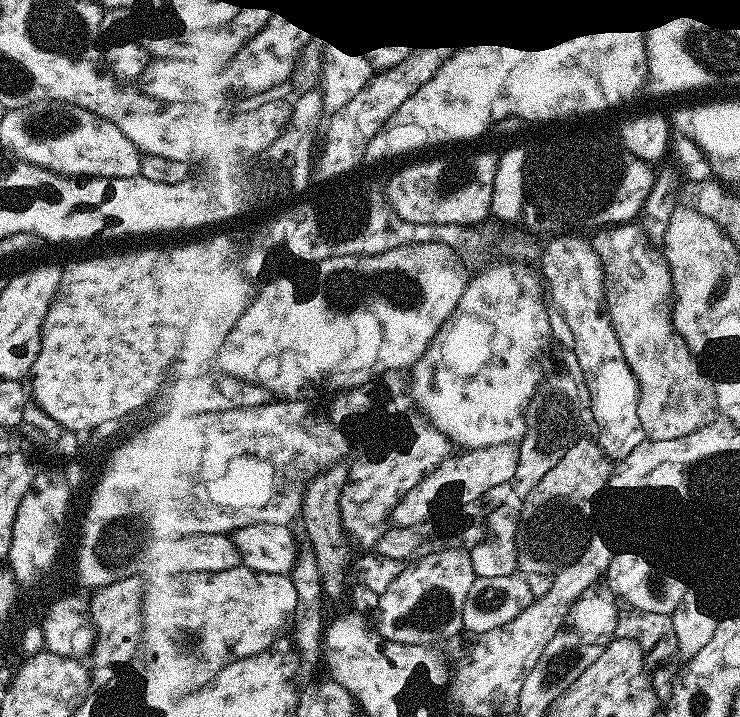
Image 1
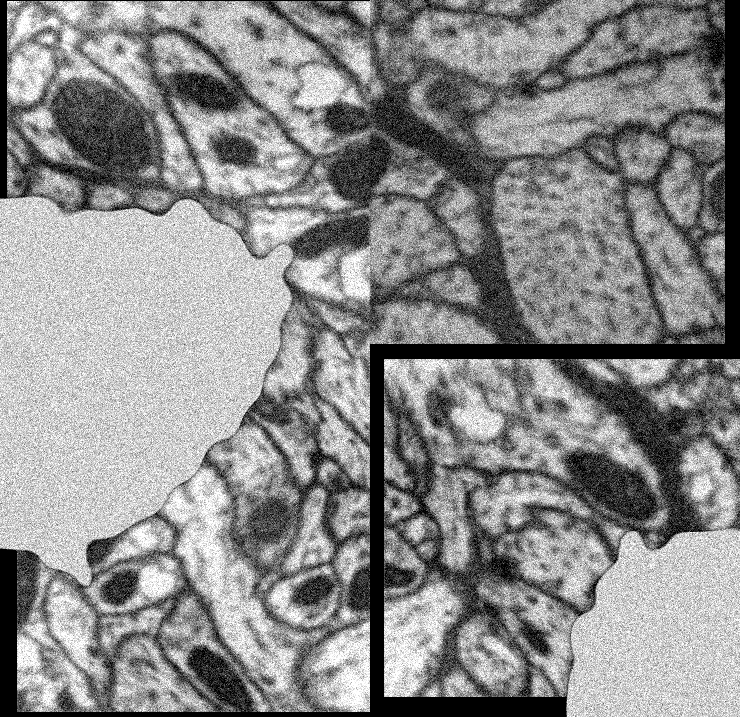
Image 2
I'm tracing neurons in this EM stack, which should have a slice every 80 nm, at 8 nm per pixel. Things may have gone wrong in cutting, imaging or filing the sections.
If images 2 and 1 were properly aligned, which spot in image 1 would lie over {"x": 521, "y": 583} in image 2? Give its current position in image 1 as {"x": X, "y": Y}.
{"x": 282, "y": 636}

